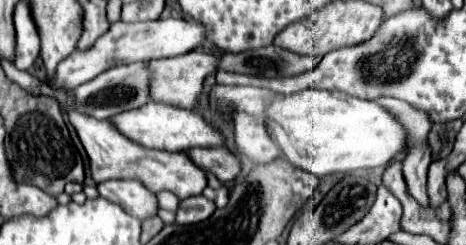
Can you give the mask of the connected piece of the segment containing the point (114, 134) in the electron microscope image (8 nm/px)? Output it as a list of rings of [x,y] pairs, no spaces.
[[[64,89],[66,93],[66,107],[68,107],[68,119],[74,125],[76,133],[90,159],[90,173],[96,183],[102,183],[106,179],[138,179],[142,181],[152,193],[158,193],[162,189],[172,191],[178,199],[186,199],[192,195],[200,195],[206,187],[206,175],[204,171],[192,163],[188,153],[170,153],[170,151],[158,151],[142,147],[140,143],[124,137],[112,121],[98,121],[94,117],[88,117],[86,113],[80,113],[76,109],[76,99],[72,89]]]

